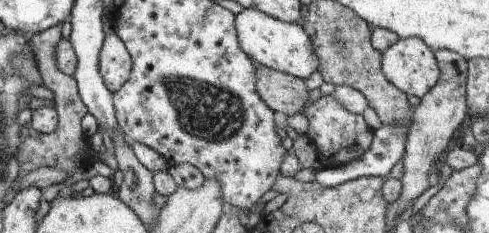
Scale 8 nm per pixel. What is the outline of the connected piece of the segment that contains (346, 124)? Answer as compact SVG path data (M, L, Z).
M332 95L318 99L306 109L304 117L307 126L305 134L312 139L324 167L342 166L346 161L356 161L356 157L360 157L362 153L366 154L371 149L372 131L368 129L367 121L360 115L346 111L338 98L334 99Z

